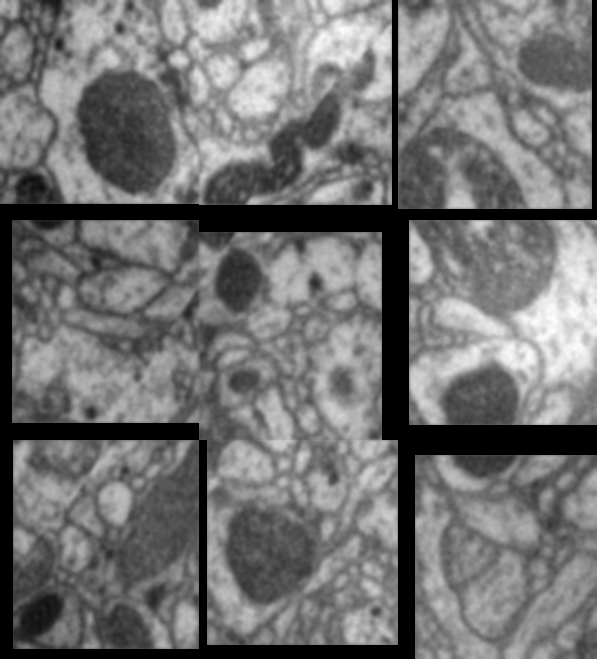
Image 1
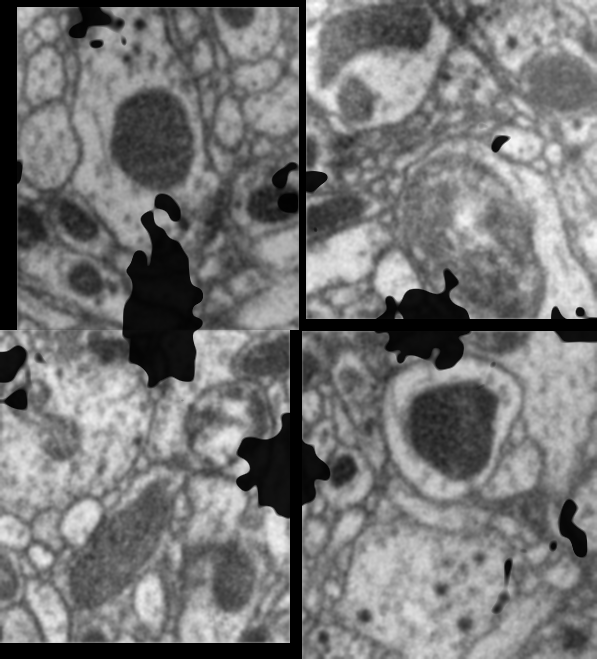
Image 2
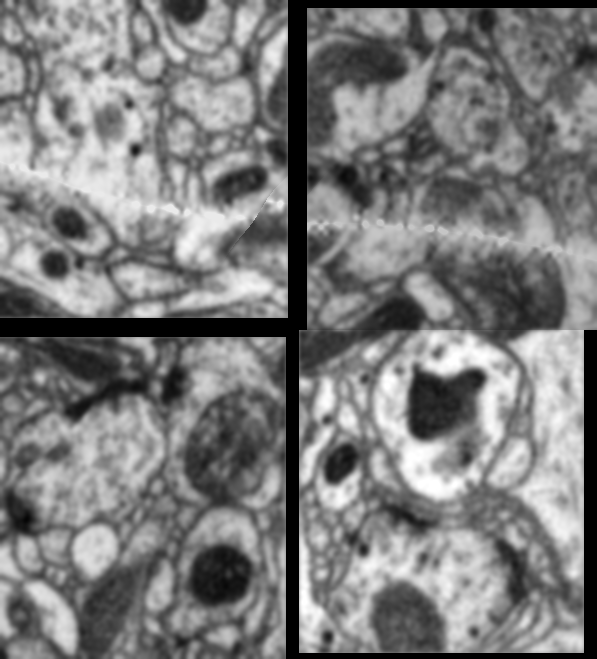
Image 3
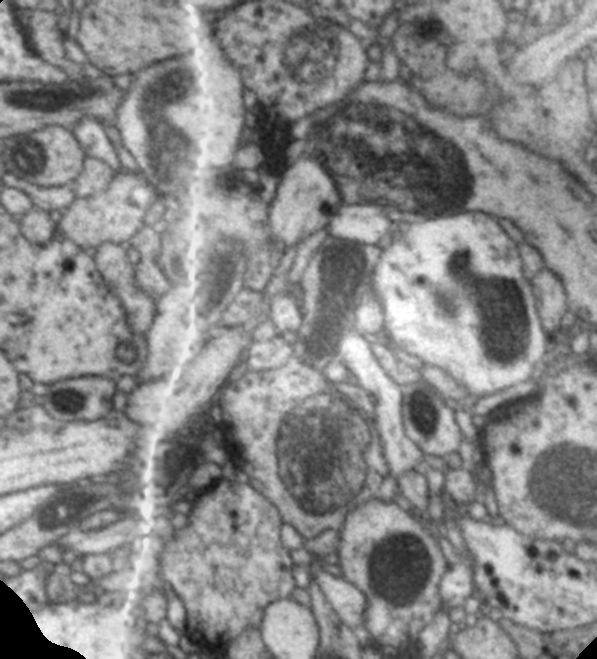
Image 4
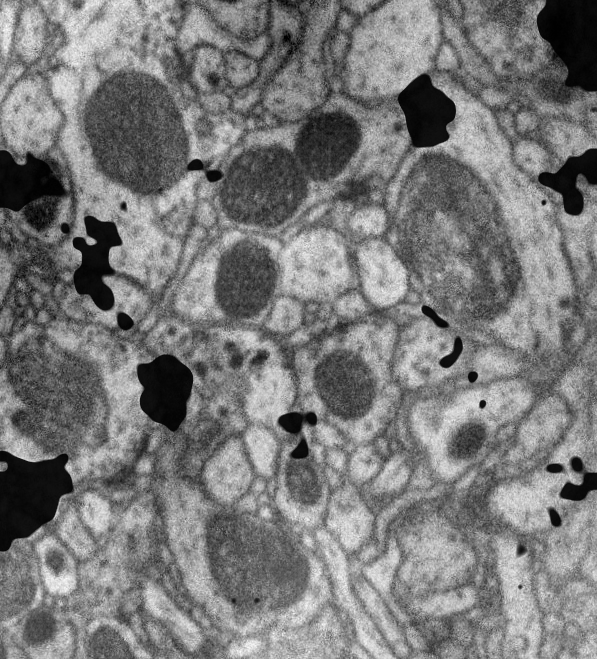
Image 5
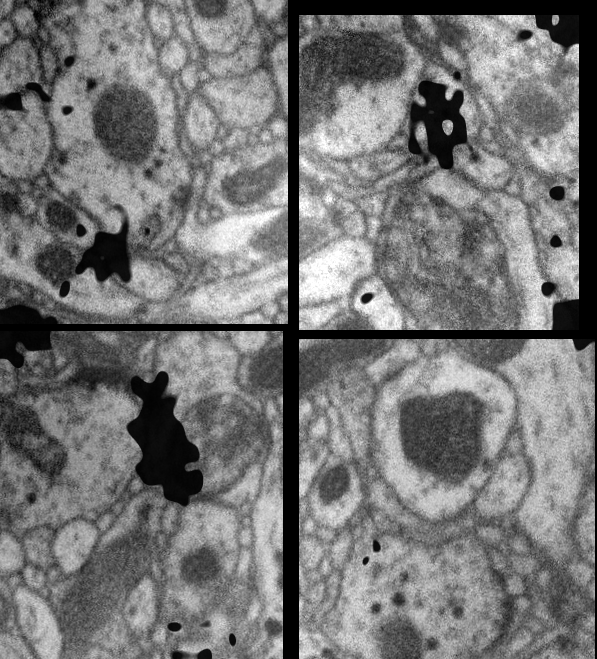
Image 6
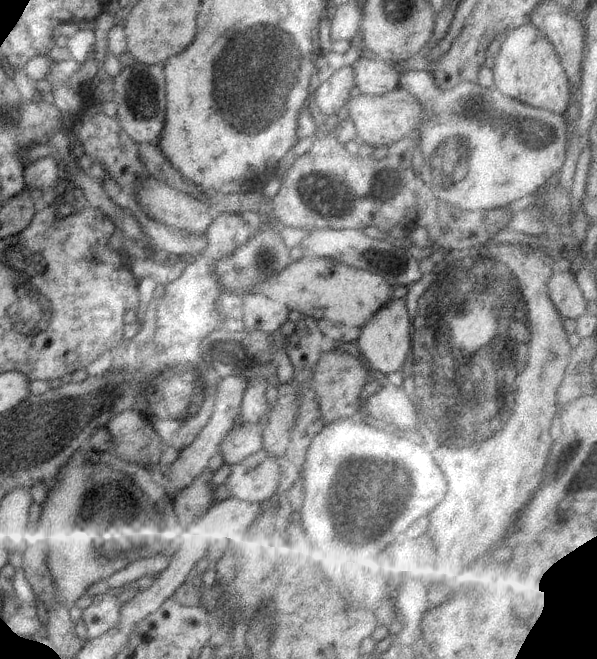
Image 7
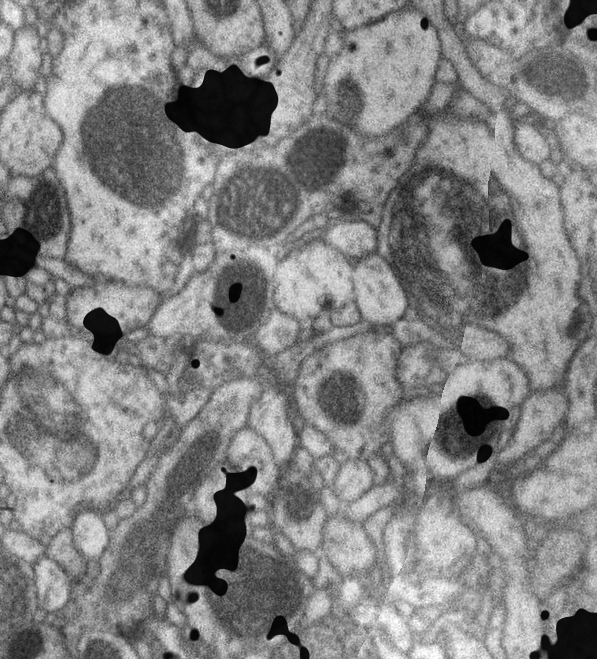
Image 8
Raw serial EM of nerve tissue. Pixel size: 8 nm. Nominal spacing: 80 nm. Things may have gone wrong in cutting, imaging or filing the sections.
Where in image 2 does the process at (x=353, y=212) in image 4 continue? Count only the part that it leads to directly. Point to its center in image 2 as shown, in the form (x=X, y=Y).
(x=395, y=280)

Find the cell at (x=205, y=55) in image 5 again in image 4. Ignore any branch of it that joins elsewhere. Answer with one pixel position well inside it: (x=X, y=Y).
(x=111, y=260)

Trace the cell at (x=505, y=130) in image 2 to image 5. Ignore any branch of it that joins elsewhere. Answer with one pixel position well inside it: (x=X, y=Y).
(x=530, y=156)

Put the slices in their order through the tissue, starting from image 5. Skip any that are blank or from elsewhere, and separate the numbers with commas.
5, 8, 1, 7, 2, 6, 3, 4

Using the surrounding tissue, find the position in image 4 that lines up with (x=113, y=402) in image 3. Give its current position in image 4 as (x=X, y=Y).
(x=202, y=502)

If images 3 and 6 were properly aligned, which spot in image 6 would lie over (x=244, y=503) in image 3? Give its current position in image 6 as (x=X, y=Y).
(x=222, y=503)

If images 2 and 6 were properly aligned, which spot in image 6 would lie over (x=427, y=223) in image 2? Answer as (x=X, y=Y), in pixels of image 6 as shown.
(x=402, y=248)

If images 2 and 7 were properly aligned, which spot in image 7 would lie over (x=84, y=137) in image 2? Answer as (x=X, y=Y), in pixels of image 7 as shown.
(x=196, y=38)

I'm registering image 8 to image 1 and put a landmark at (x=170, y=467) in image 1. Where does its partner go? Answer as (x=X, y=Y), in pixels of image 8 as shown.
(x=144, y=505)

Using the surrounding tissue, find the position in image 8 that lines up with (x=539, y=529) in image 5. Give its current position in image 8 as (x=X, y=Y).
(x=542, y=516)

